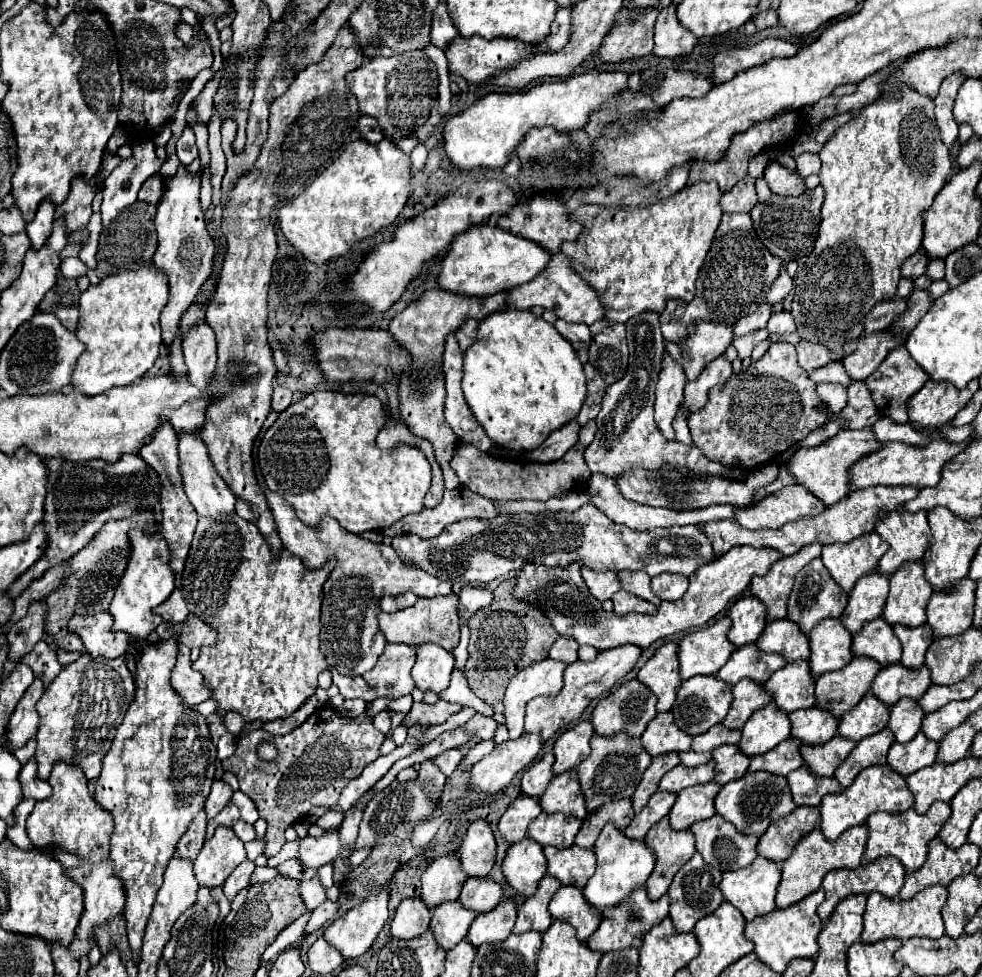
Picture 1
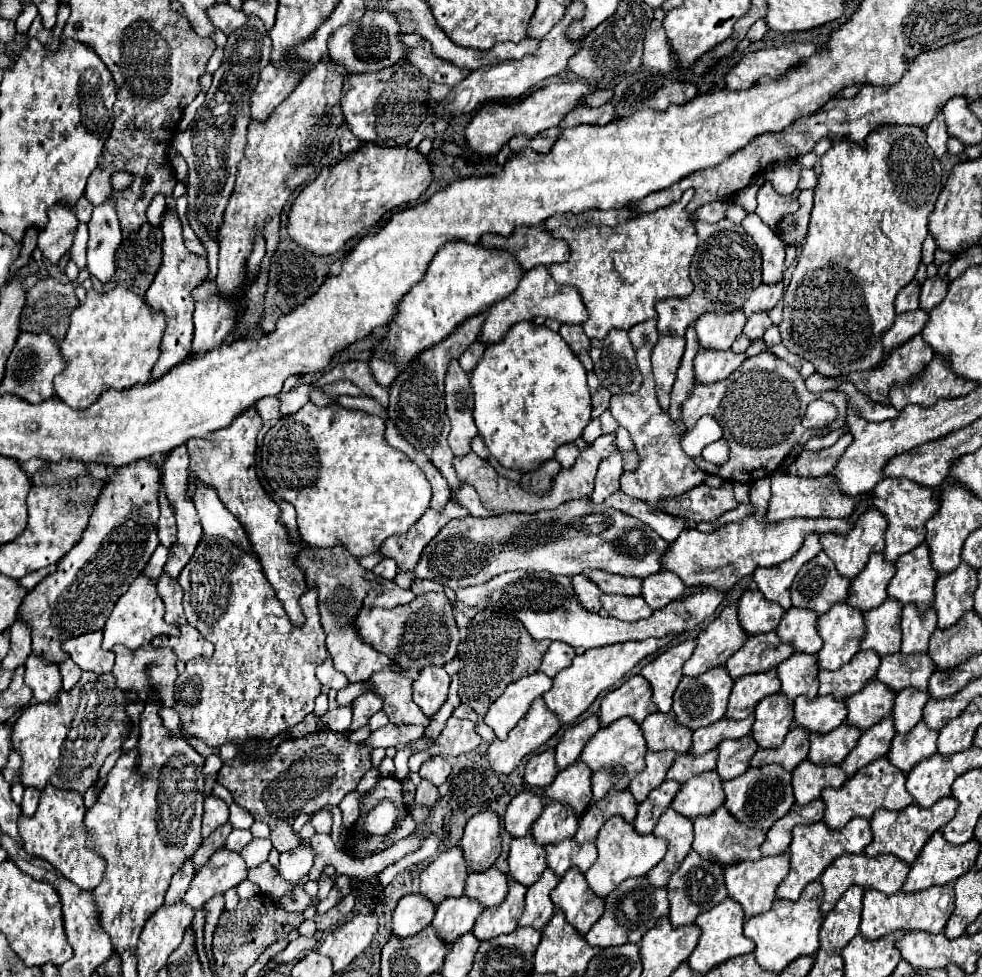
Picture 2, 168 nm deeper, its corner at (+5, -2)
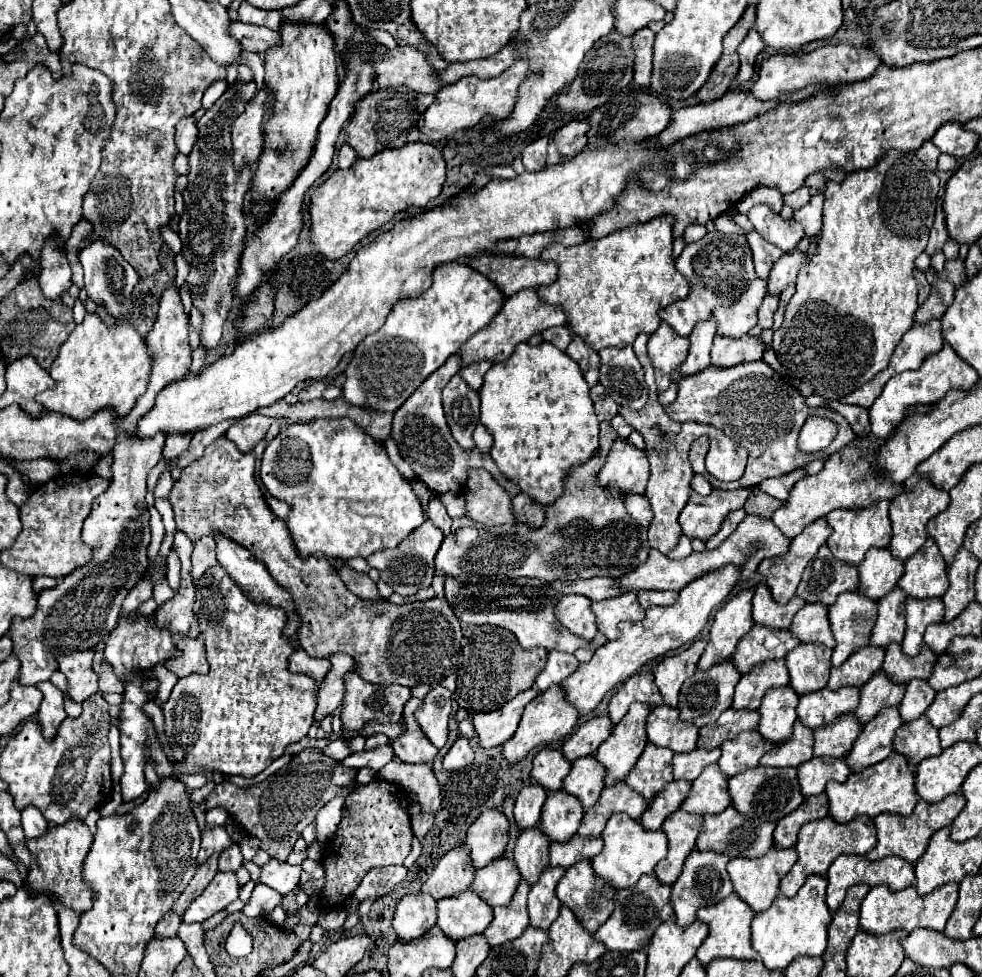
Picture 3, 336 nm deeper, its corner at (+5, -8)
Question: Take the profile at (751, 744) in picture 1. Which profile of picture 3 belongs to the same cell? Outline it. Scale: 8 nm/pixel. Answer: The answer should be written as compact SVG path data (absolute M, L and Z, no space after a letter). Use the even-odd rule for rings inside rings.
M779 687L779 689L769 689L761 701L761 707L759 707L759 713L761 713L761 721L759 721L759 733L765 741L769 743L781 743L785 739L789 739L789 735L793 733L793 723L797 719L797 701L799 701L799 695L787 687Z

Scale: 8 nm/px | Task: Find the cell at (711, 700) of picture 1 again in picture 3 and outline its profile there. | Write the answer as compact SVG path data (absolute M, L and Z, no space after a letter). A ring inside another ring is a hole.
M725 661L721 665L715 665L707 671L695 671L695 675L691 675L689 679L685 679L681 691L679 691L679 715L681 719L693 723L695 727L705 727L705 725L713 725L717 721L717 717L731 707L733 701L733 689L737 685L737 681L741 679L741 675L735 671L731 661Z

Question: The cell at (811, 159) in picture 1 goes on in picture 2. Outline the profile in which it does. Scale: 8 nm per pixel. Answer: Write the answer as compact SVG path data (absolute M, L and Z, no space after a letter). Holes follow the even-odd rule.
M801 169L801 179L799 179L799 185L797 189L813 189L817 185L817 175L813 169Z

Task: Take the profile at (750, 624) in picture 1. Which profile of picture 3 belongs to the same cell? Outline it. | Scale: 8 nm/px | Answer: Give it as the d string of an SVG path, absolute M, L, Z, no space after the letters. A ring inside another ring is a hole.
M761 581L755 587L755 595L753 595L753 621L757 625L765 625L769 629L789 629L793 615L803 605L805 605L805 601L801 601L799 597L793 597L791 603L787 603L787 605L775 603L771 597L771 591Z

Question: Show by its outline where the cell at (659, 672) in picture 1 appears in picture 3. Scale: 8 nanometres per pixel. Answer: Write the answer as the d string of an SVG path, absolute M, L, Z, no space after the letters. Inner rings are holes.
M701 637L701 639L693 641L691 647L687 647L685 651L677 653L673 657L665 657L655 667L655 673L653 673L655 685L659 687L665 705L669 705L669 707L677 705L679 689L681 689L683 681L695 673L695 665L697 665L707 641L709 641L709 637Z

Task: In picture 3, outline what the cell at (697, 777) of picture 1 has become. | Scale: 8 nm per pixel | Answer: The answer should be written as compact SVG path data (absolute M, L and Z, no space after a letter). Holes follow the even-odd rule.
M693 749L691 753L675 753L673 755L673 777L675 779L697 779L697 777L681 777L681 775L699 775L707 765L717 763L721 757L721 749L705 751L705 749Z

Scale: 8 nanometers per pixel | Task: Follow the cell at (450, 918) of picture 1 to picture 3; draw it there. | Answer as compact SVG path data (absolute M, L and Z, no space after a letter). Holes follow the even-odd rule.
M471 889L457 897L437 901L437 925L453 941L483 933L491 919L493 909L485 901L477 899Z

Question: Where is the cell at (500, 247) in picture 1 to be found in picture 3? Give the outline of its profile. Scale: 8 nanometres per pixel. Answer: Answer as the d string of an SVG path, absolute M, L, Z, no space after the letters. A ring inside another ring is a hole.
M459 261L437 265L433 285L417 299L397 301L385 325L357 345L345 369L343 399L353 405L395 413L447 357L459 353L459 347L501 311L505 299L501 289L473 267Z

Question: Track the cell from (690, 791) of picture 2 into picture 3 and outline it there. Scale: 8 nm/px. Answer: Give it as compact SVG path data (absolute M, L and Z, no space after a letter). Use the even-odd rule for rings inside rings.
M709 765L693 781L693 787L681 809L687 813L711 815L711 813L721 813L729 805L731 797L727 793L727 777L719 771L719 765Z

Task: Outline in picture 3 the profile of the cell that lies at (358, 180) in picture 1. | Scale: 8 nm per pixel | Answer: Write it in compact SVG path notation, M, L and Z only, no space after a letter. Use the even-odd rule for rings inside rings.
M417 141L407 143L403 149L385 149L369 159L359 157L349 169L337 169L327 181L323 181L319 187L313 189L309 203L311 247L319 251L325 259L339 259L345 253L349 253L371 231L376 229L383 233L392 229L398 221L423 213L431 199L435 199L441 193L443 183L445 183L445 161L441 149L431 143Z

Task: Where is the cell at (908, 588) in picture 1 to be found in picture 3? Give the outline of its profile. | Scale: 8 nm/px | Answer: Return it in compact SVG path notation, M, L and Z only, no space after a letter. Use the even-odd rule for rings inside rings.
M927 539L925 545L905 561L905 573L897 587L913 599L941 597L947 591L947 565L933 539Z

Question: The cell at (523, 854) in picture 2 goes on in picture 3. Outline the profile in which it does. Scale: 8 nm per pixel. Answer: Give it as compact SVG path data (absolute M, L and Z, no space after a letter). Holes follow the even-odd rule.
M525 829L515 843L515 865L529 885L537 883L541 871L549 865L549 839L537 829Z

